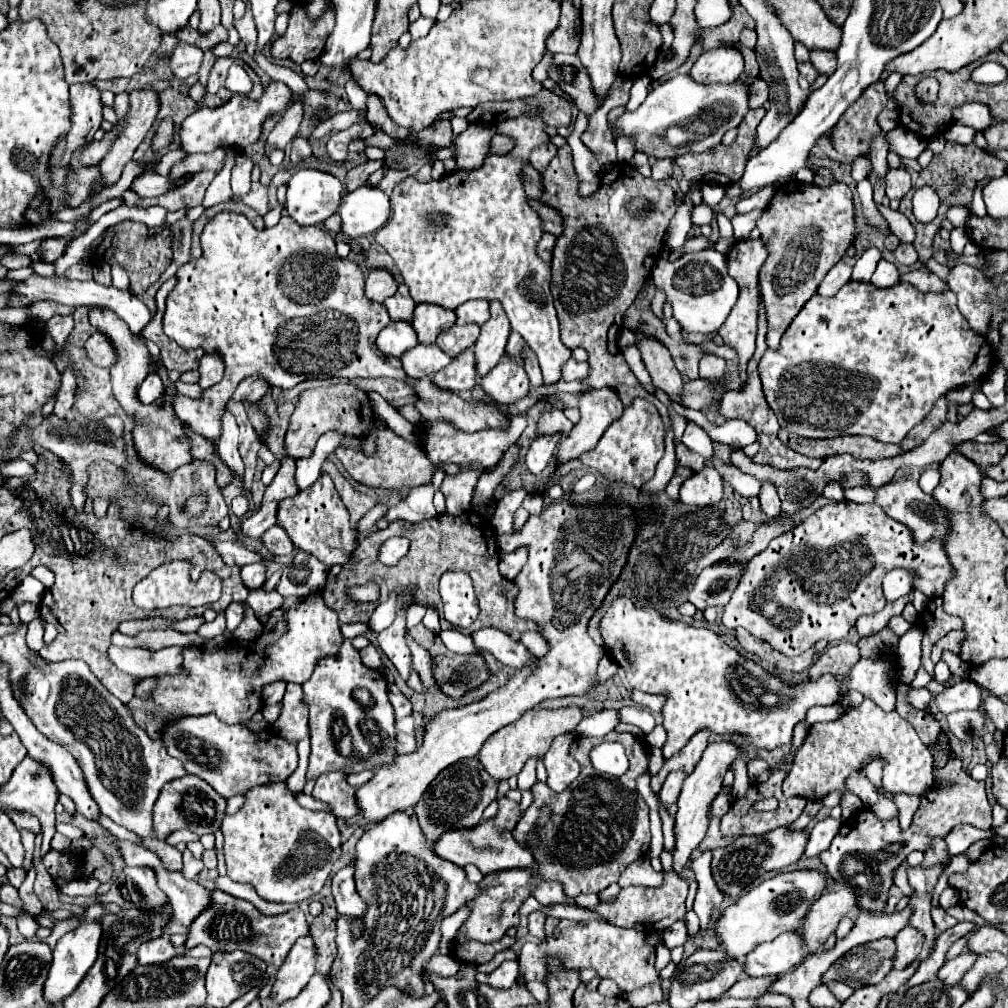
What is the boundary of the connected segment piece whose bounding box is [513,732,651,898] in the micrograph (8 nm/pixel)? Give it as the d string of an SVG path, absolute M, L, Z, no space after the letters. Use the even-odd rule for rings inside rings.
M611 732L605 738L575 738L571 756L581 764L579 778L561 794L549 794L543 782L533 786L533 804L525 810L513 836L519 844L527 846L529 830L533 830L539 806L549 802L553 814L547 826L541 830L541 844L527 846L535 862L539 864L541 878L553 878L565 886L565 894L571 898L587 892L599 894L607 886L617 882L617 874L631 862L643 858L649 850L649 808L635 790L635 778L647 770L649 754L647 744L629 732ZM603 740L617 740L625 746L629 756L629 770L621 778L599 774L589 762L589 750Z

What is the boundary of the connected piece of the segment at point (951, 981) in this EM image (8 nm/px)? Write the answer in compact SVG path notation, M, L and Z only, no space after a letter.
M959 954L957 958L945 962L939 972L937 972L937 978L945 984L945 986L957 986L959 980L963 978L963 974L973 966L977 958L973 958L973 954Z

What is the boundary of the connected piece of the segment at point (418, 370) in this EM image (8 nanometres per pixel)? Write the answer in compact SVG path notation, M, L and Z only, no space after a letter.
M417 344L413 350L405 352L401 356L401 364L403 370L409 378L425 378L425 376L433 376L435 372L439 372L441 368L445 368L451 362L451 358L437 348L437 344L433 346L425 346L425 344Z

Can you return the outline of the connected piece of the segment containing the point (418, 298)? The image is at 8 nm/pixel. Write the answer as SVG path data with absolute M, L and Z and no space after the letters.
M511 118L497 122L497 132L511 136L517 146L505 156L489 156L479 170L461 170L447 174L443 180L431 180L427 184L417 184L413 176L397 184L391 194L393 216L389 222L377 230L375 240L385 252L395 260L405 284L415 302L437 304L445 310L455 310L467 300L499 300L511 328L521 334L527 346L537 354L545 384L553 384L561 378L561 366L569 360L571 350L559 340L559 322L553 308L553 298L549 290L551 270L549 264L541 262L535 252L537 240L541 238L541 220L535 210L529 208L525 190L521 184L521 168L527 162L535 146L547 144L549 136L543 132L541 118Z

